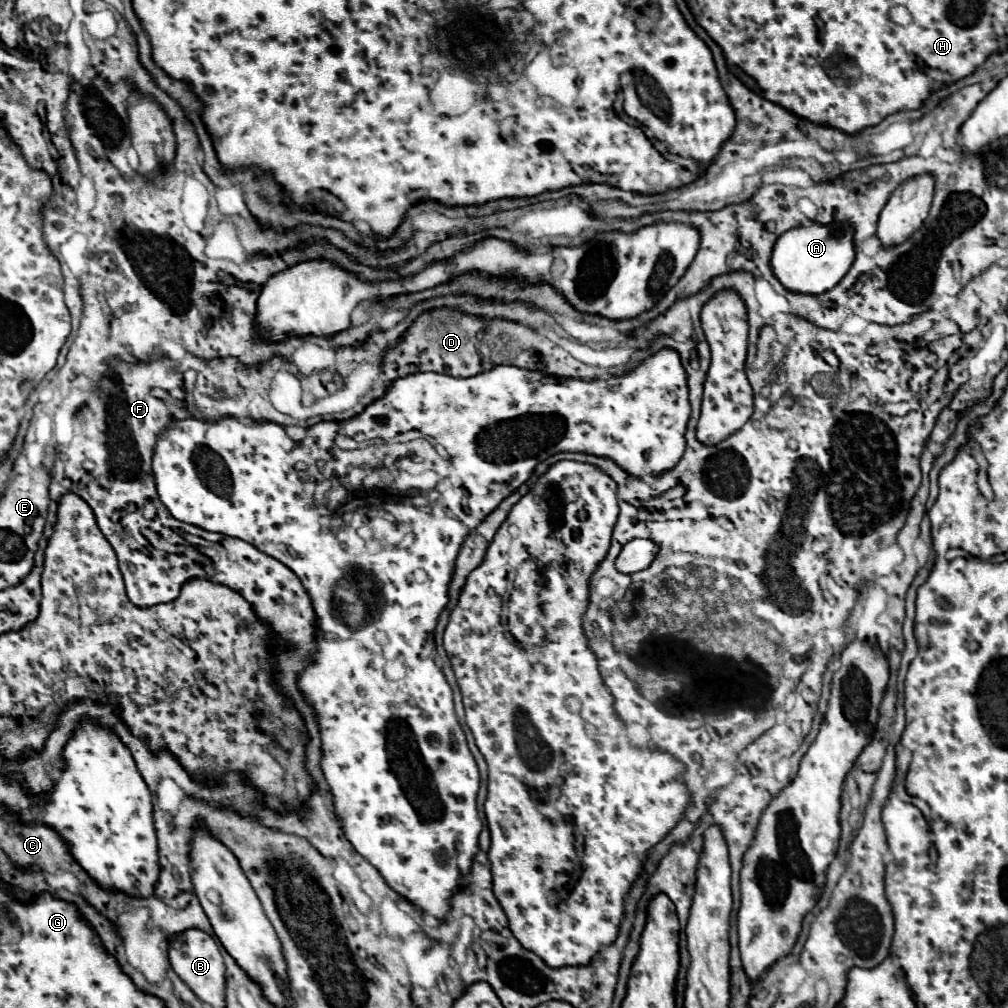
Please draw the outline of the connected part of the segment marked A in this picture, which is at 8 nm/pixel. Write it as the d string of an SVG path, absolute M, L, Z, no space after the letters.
M800 225L790 231L786 231L774 247L772 253L772 269L774 275L782 281L782 285L796 293L808 293L808 295L820 295L834 285L840 283L840 279L848 273L850 265L856 259L856 247L854 247L854 229L844 229L850 225Z

